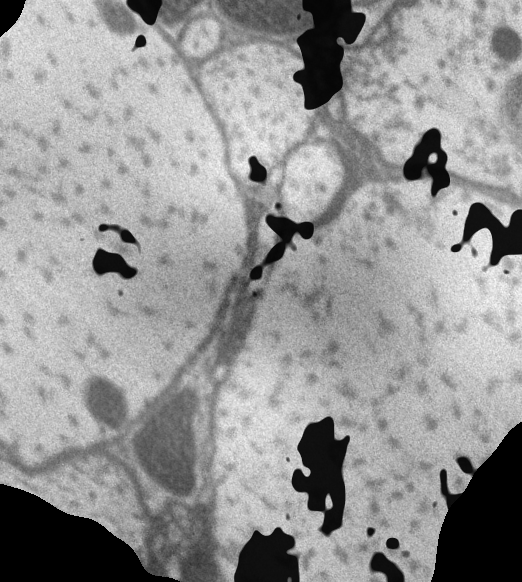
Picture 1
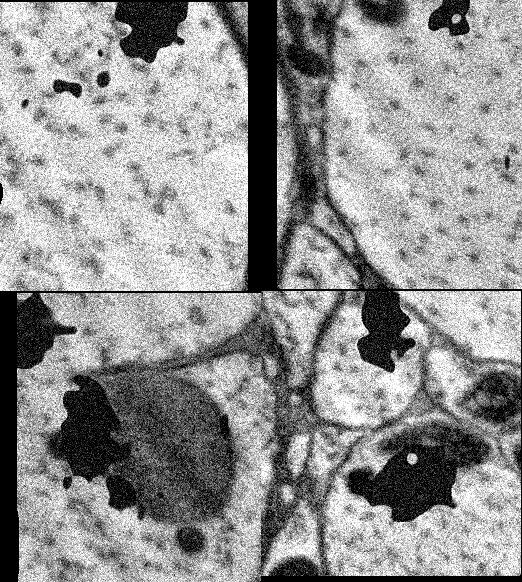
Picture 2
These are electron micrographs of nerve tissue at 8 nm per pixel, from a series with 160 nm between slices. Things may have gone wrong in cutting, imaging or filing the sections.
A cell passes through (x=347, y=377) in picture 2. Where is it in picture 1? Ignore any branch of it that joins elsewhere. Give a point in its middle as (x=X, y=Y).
(x=262, y=92)

